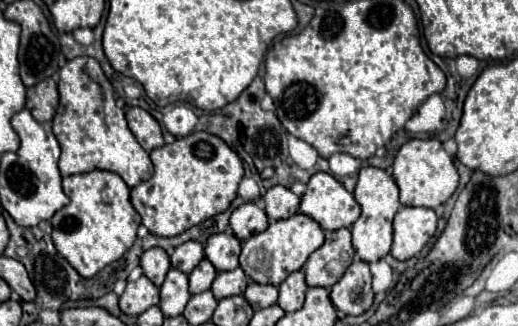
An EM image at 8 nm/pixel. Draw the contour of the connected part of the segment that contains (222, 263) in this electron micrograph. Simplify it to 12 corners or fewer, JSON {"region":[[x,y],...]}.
{"region":[[232,233],[208,237],[204,255],[218,271],[238,267],[240,241]]}

